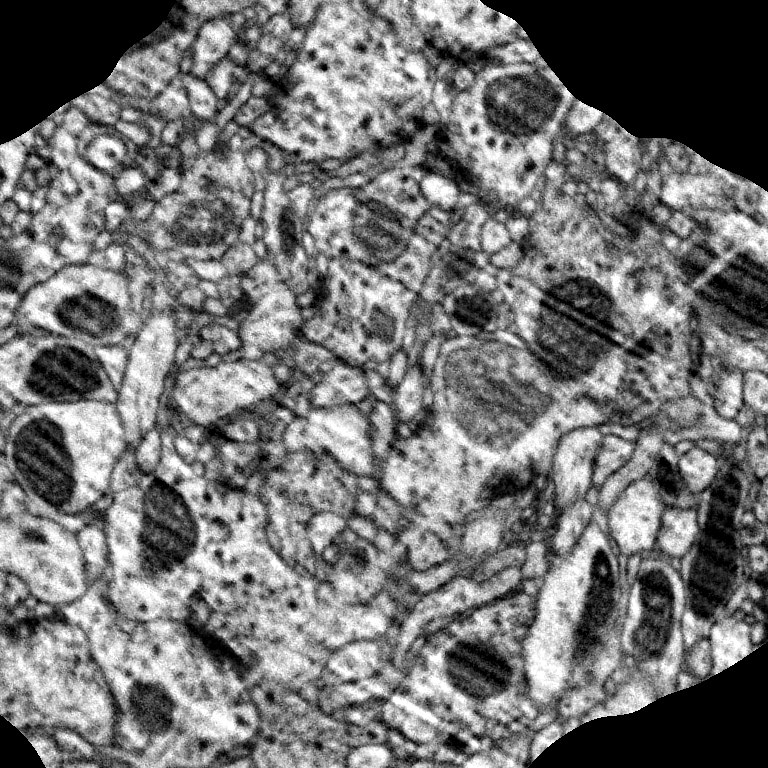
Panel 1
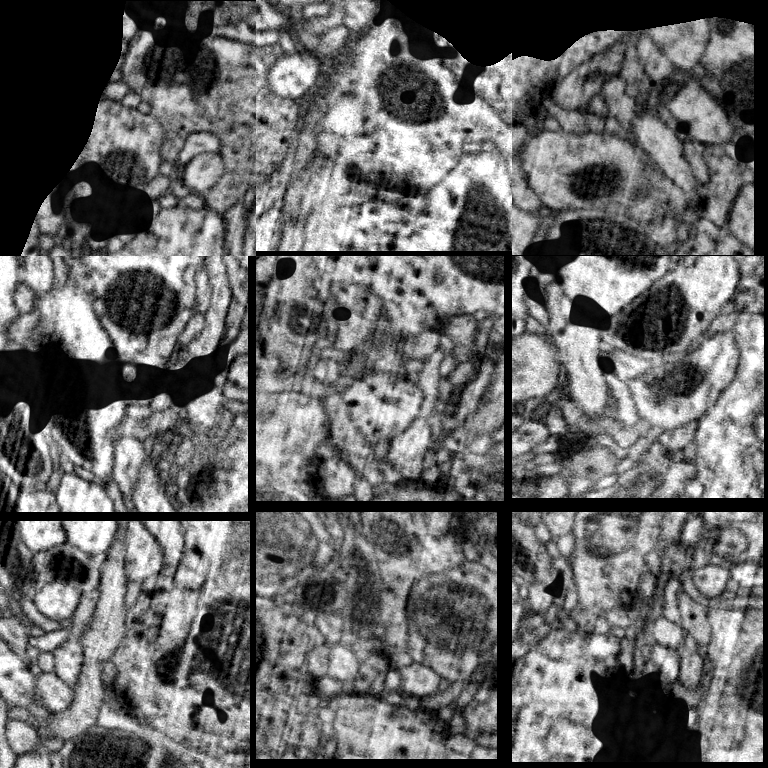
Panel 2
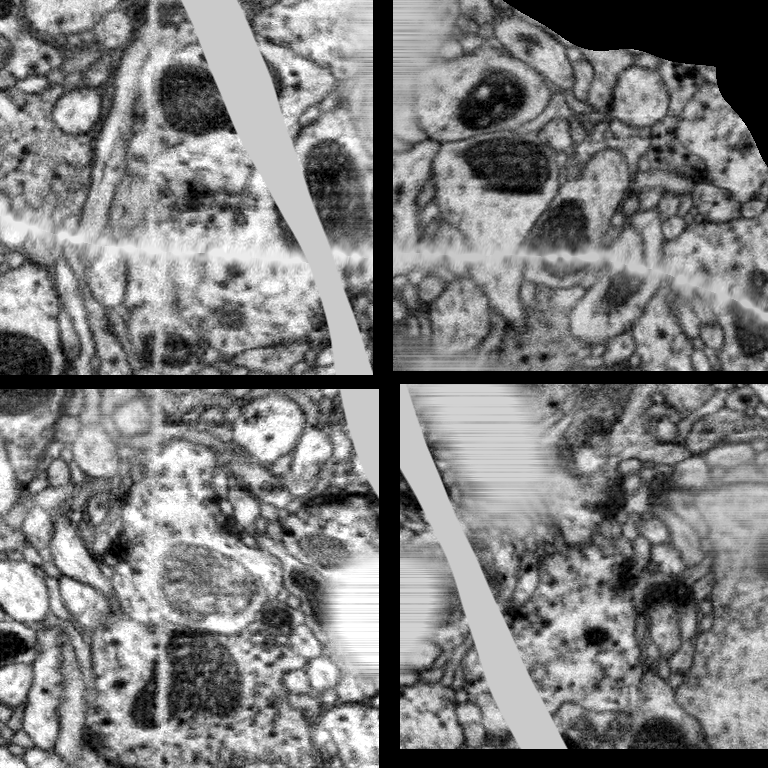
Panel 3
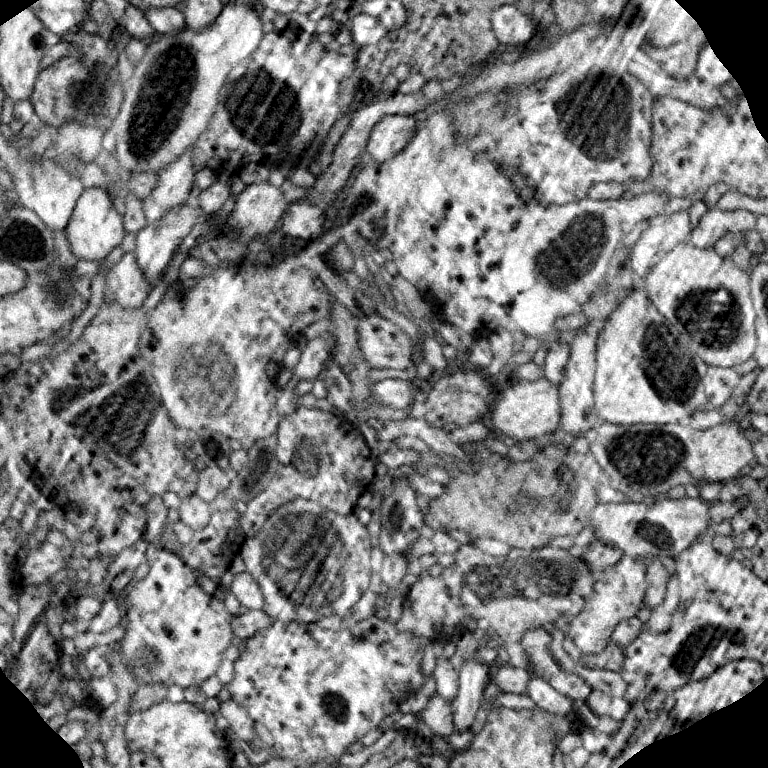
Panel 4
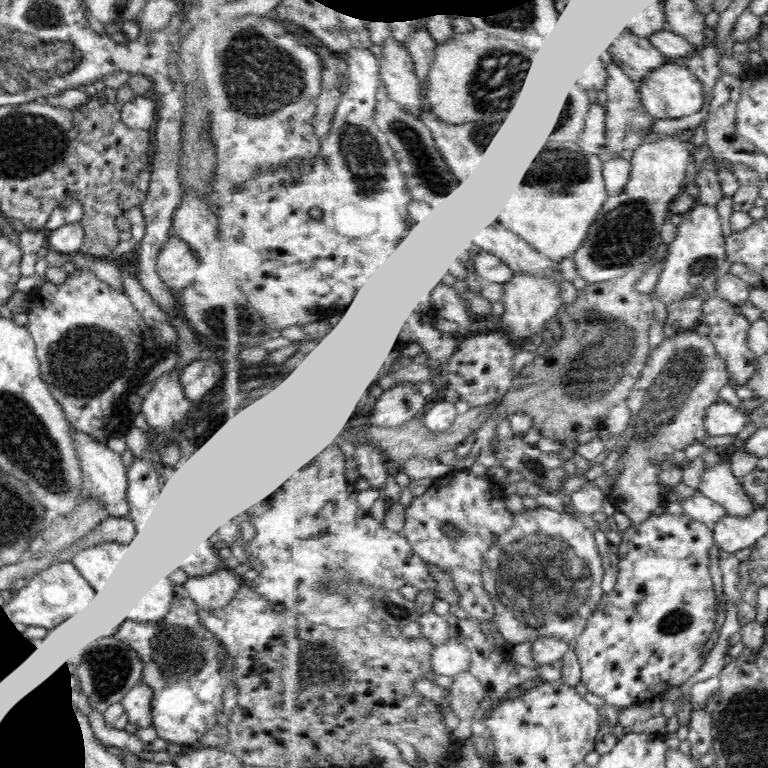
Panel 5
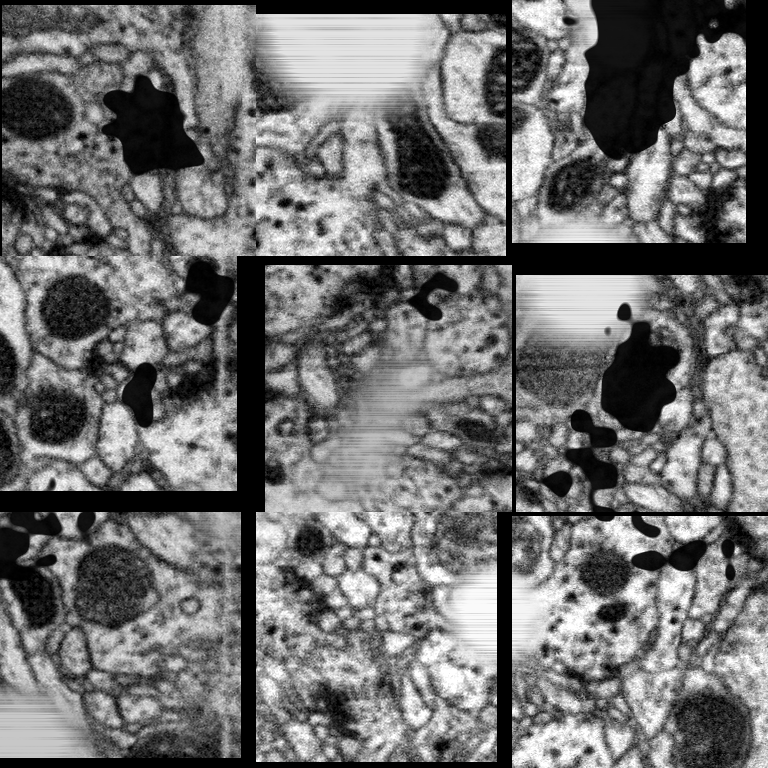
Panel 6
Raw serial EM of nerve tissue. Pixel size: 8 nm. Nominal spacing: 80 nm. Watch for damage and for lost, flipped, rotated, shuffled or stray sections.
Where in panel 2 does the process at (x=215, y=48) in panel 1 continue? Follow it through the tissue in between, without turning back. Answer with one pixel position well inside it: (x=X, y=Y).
(x=693, y=668)

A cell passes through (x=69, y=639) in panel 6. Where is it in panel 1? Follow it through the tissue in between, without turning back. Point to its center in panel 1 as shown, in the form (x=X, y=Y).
(x=699, y=469)

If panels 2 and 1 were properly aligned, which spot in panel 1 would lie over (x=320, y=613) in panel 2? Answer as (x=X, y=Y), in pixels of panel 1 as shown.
(x=486, y=298)

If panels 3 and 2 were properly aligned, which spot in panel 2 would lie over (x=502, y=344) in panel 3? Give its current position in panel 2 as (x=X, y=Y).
(x=571, y=395)

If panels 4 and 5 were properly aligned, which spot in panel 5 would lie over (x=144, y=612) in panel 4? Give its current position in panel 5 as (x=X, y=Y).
(x=521, y=757)

